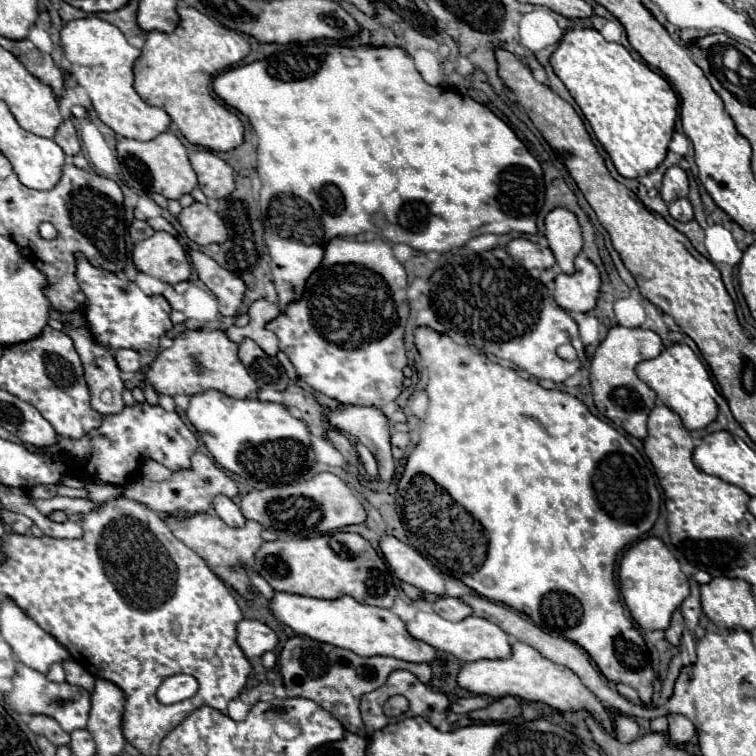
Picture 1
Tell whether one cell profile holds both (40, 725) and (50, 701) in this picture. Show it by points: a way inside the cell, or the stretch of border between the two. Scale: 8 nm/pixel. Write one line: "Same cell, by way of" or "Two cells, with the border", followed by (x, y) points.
Two cells, with the border (28, 717), (30, 715), (49, 716), (49, 718), (55, 719), (65, 732), (70, 733)

